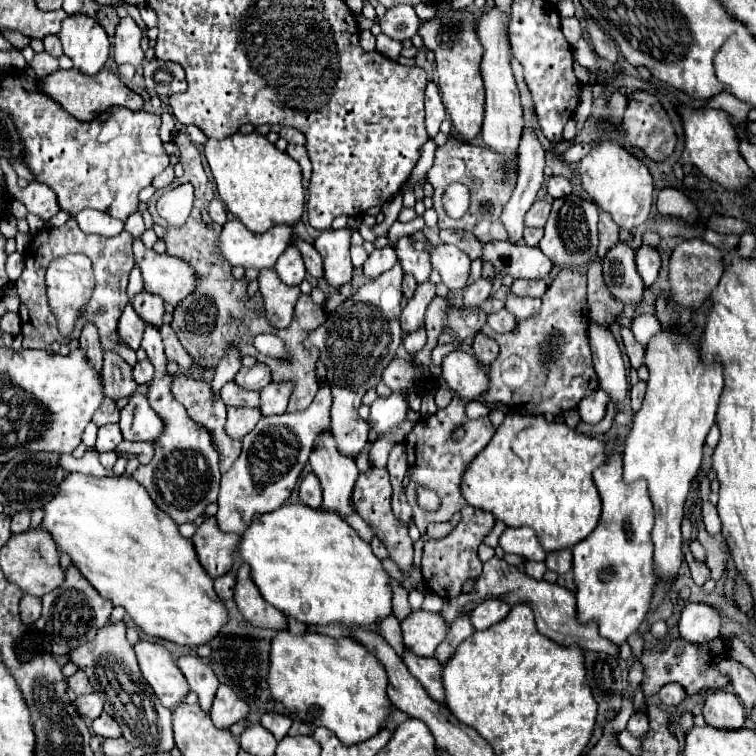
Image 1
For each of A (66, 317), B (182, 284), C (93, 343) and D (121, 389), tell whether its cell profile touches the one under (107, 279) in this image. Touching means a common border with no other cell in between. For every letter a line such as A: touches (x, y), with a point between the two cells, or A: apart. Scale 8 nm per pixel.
A: touches (85, 301)
B: touches (132, 251)
C: touches (98, 333)
D: touches (120, 355)

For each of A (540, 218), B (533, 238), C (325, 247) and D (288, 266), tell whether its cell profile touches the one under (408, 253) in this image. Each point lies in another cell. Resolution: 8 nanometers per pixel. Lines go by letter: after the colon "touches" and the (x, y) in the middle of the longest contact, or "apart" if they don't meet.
A: apart
B: apart
C: apart
D: apart

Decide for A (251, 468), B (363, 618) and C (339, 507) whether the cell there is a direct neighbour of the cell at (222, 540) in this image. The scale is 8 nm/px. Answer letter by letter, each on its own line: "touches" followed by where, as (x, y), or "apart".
A: touches (223, 529)
B: touches (237, 543)
C: apart

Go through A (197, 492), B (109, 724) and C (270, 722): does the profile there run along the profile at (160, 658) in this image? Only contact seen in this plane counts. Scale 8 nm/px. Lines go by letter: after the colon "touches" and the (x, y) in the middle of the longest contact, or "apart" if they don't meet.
A: apart
B: apart
C: apart

